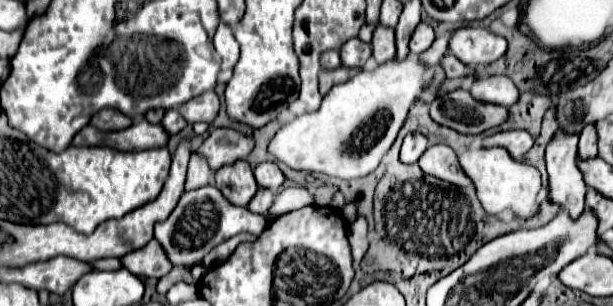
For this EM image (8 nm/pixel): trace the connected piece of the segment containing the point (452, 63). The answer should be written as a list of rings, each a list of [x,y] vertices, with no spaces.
[[[455,56],[443,58],[443,68],[447,72],[447,78],[461,78],[461,76],[475,76],[475,70],[461,64]]]

